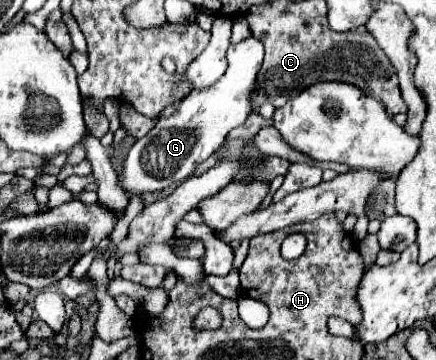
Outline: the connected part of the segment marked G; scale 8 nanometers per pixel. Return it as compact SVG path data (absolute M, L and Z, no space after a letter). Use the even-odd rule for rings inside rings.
M251 35L244 42L230 46L226 58L228 70L220 82L208 90L188 94L170 118L158 120L156 126L130 148L128 158L118 172L118 184L126 194L160 192L172 184L180 184L184 178L192 176L194 168L218 150L226 134L240 126L252 112L250 92L264 60L264 46Z

